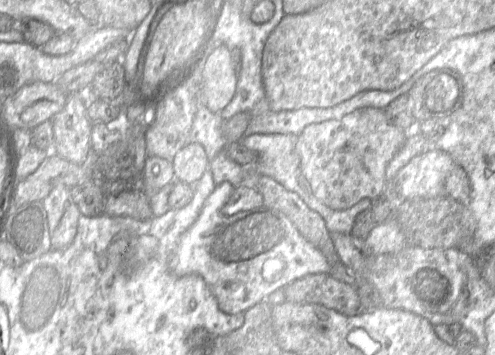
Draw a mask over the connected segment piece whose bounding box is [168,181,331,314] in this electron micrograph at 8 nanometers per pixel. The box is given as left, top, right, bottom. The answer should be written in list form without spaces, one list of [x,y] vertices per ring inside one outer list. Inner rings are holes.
[[[224,181],[220,184],[217,184],[214,191],[207,197],[204,202],[204,205],[195,220],[195,222],[182,234],[178,245],[171,255],[168,265],[171,272],[177,276],[184,276],[189,274],[198,274],[200,275],[208,287],[210,288],[211,292],[215,296],[218,307],[220,310],[227,314],[236,314],[239,312],[245,312],[250,307],[254,306],[255,304],[264,301],[267,297],[275,290],[279,288],[284,288],[291,282],[305,276],[308,274],[315,274],[315,273],[330,273],[331,265],[327,261],[326,257],[322,254],[322,252],[316,248],[312,243],[310,243],[307,239],[305,239],[302,234],[298,231],[296,226],[292,223],[292,221],[281,211],[271,208],[265,205],[260,207],[256,207],[250,210],[241,211],[234,215],[227,216],[222,213],[223,206],[227,203],[230,196],[234,191],[234,186],[228,182]]]

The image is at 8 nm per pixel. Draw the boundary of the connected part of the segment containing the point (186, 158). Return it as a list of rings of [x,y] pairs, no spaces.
[[[196,142],[184,145],[173,157],[175,180],[194,185],[209,167],[209,160],[203,146]]]

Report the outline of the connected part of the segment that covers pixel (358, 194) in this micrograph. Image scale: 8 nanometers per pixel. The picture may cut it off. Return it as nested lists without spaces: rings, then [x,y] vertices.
[[[359,108],[340,119],[307,125],[298,135],[296,151],[301,170],[314,195],[335,210],[351,208],[364,198],[375,199],[386,190],[386,167],[407,136],[387,117],[386,110]]]

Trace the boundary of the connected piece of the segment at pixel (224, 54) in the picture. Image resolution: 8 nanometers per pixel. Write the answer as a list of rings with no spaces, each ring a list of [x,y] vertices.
[[[216,46],[206,57],[202,75],[202,93],[207,107],[219,113],[232,100],[237,76],[228,46]]]

